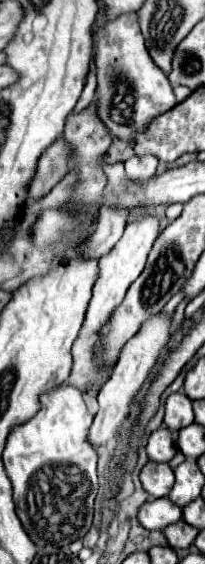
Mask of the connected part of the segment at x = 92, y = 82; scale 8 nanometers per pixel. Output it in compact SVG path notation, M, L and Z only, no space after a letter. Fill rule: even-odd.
M94 59L90 61L90 73L86 77L86 85L84 85L84 91L80 95L80 101L78 105L74 107L74 111L82 111L88 107L88 103L94 99L94 93L96 93L96 69L94 69Z

